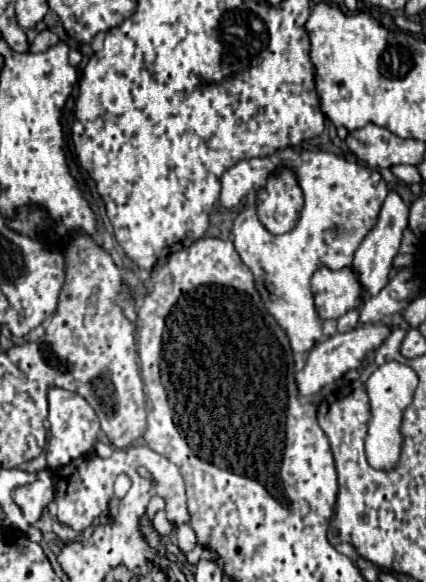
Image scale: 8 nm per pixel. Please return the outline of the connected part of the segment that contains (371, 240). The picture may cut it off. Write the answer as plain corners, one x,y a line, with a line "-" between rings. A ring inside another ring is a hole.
391,191
387,195
379,215
377,215
375,227
369,231
369,235
363,239
363,243
359,245
359,249
355,253
353,269
357,271
361,285
365,287
365,291
369,291
369,295
377,295
385,287
385,283
389,281
393,259
395,259
395,255
399,251
403,229
407,227
407,215
409,215
409,207
403,203
403,199
395,191

